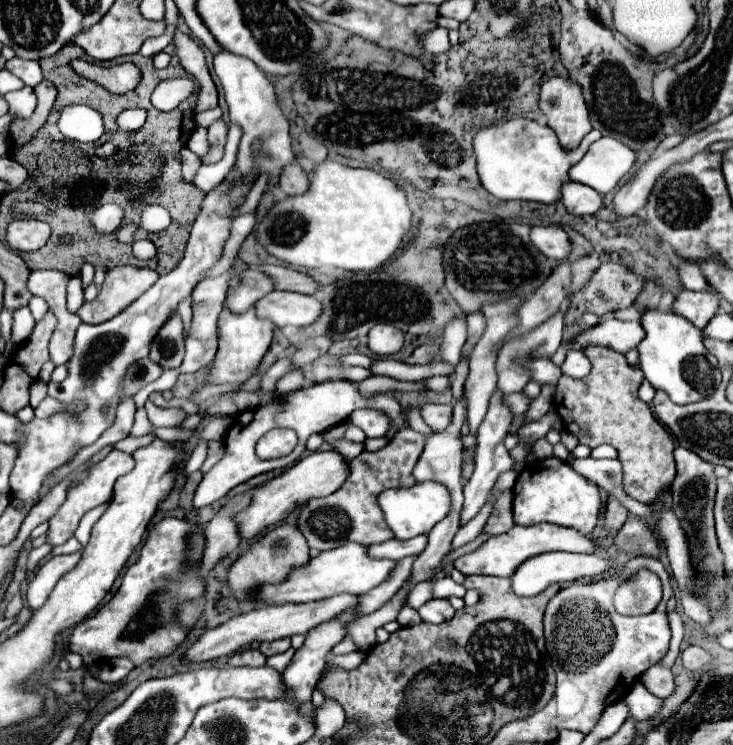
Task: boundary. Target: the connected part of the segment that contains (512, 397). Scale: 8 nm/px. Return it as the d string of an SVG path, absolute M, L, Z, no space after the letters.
M508 394L504 396L504 404L514 412L514 414L524 414L530 406L530 400L522 394Z

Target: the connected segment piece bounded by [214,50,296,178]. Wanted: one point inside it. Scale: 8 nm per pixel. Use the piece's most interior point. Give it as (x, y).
(250, 95)

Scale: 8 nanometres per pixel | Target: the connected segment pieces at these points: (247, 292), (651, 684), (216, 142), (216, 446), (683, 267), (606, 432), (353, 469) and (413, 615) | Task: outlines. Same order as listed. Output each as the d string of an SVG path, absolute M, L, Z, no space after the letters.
M248 270L242 274L242 282L236 290L228 292L228 300L224 300L224 306L232 312L246 312L256 300L264 298L268 292L274 290L274 280L260 272L260 270Z
M658 664L652 666L652 668L648 668L648 670L640 676L640 682L644 682L644 686L646 686L654 696L658 696L658 698L668 698L668 696L674 692L674 688L676 688L672 672L666 670L666 668L662 668L662 666L658 666Z
M222 118L210 124L210 128L208 128L210 152L208 152L208 156L206 156L206 158L222 158L222 156L224 156L224 146L226 146L226 132L228 132L228 126L226 126L226 122L224 122Z
M216 440L216 442L210 442L210 452L208 452L208 458L206 458L206 462L202 464L202 474L206 474L220 458L224 456L224 444L220 442L220 440Z
M676 260L678 272L680 272L680 282L688 290L706 290L706 278L700 272L698 264L684 264L684 260Z
M588 346L588 348L584 348L584 354L592 362L592 372L586 378L580 378L580 380L570 378L570 376L562 376L558 386L556 386L554 408L560 414L560 418L564 420L564 428L570 434L574 434L580 444L586 444L590 448L600 446L600 444L610 444L618 450L618 460L622 462L622 468L624 468L624 490L632 498L648 504L648 502L660 498L662 490L666 486L670 486L674 476L676 476L676 464L674 464L674 456L672 456L674 440L662 428L662 424L656 422L650 406L638 398L638 388L644 380L640 368L630 366L626 362L624 354L618 354L612 348Z
M404 428L382 450L362 452L360 456L356 456L350 462L350 478L346 478L346 482L334 494L310 500L302 506L298 530L308 540L308 546L316 550L330 550L344 540L360 542L366 546L392 540L394 532L388 528L388 524L384 524L384 512L380 512L376 498L388 488L410 488L412 484L416 484L412 470L416 466L416 460L420 458L420 452L424 450L424 444L426 438L420 432Z
M404 606L404 608L400 610L400 614L398 614L396 620L398 620L400 626L416 626L416 624L422 622L422 618L418 616L418 612L416 612L414 608L410 608L410 606Z

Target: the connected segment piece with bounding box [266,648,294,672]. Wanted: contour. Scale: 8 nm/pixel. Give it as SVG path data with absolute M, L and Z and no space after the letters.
M290 648L290 650L286 650L284 654L276 654L276 656L270 656L268 658L268 666L272 666L274 670L278 670L278 672L284 672L284 668L288 666L288 662L292 660L292 654L294 654L294 650Z

